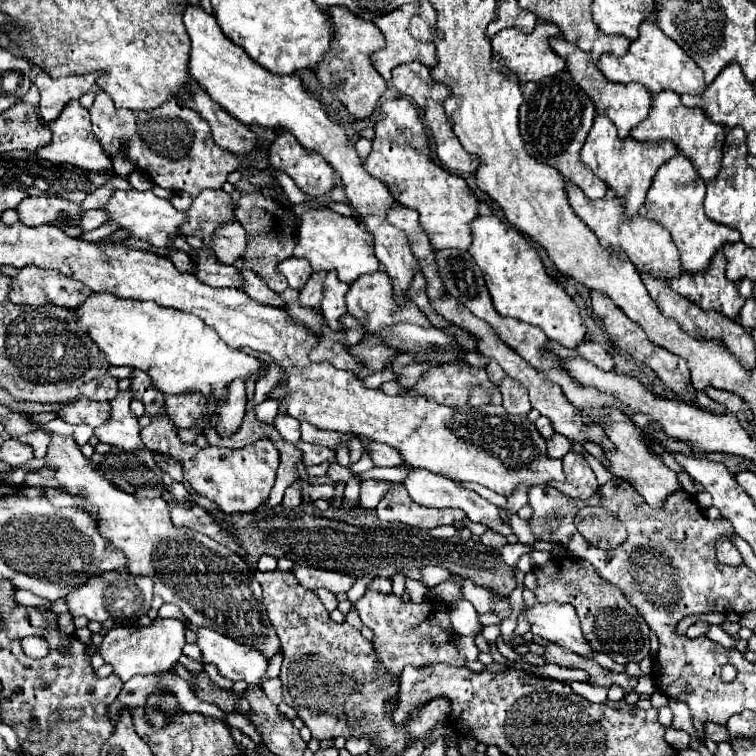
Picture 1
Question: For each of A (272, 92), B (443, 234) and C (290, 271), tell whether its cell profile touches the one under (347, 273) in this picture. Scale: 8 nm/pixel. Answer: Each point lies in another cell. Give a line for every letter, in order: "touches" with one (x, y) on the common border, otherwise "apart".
A: touches (373, 240)
B: apart
C: touches (306, 261)

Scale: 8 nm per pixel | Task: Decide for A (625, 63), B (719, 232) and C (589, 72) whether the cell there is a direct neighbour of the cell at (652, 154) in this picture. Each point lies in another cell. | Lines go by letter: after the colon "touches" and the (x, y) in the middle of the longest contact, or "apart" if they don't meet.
A: apart
B: touches (653, 179)
C: touches (614, 125)

